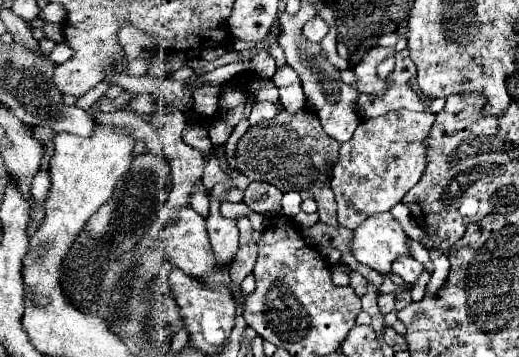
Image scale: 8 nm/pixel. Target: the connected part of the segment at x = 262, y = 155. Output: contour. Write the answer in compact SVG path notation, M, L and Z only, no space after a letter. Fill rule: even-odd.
M307 106L297 114L283 112L273 120L265 120L257 126L251 126L235 150L235 170L249 180L269 182L277 186L281 192L289 190L307 190L313 194L319 216L327 224L337 224L335 220L335 198L329 188L329 172L339 160L339 144L331 140L323 128L321 120Z

